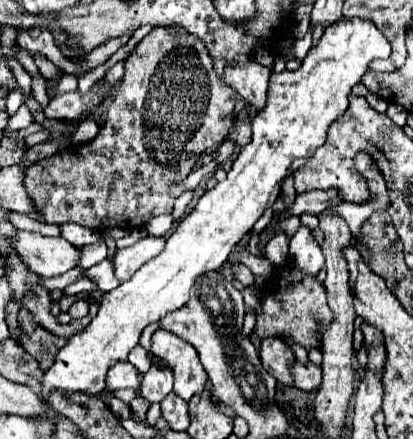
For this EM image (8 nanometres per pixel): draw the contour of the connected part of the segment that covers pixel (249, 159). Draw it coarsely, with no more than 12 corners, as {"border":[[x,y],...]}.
{"border":[[340,17],[266,109],[226,181],[160,255],[102,295],[44,373],[100,395],[148,323],[278,199],[390,43]]}

